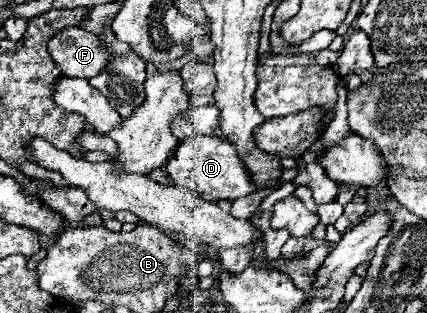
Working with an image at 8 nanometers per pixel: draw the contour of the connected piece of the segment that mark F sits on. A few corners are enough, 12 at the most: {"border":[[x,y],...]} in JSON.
{"border":[[64,28],[48,52],[68,78],[94,78],[114,58],[84,28]]}

